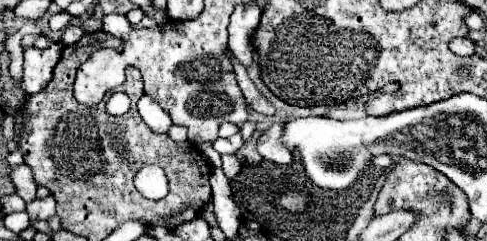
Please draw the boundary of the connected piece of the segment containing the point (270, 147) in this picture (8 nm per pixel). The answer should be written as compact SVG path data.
M284 118L284 120L272 124L272 128L268 128L260 136L258 152L264 160L270 160L274 164L292 164L292 150L282 144L282 132L288 122L290 122L290 118Z

